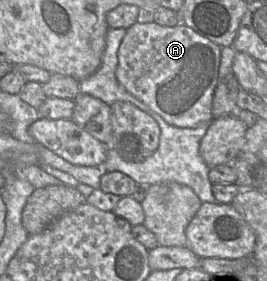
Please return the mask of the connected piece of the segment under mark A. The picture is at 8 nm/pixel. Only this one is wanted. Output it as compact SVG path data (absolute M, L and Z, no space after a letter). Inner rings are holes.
M136 22L126 29L118 48L116 79L168 124L197 127L213 120L212 103L219 82L221 48L183 23L168 27L155 22Z

